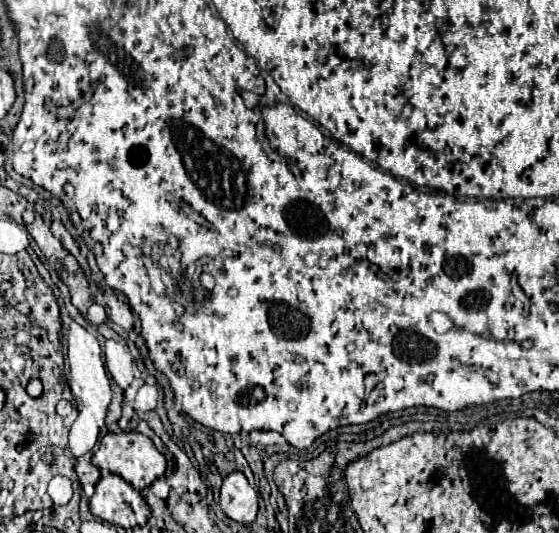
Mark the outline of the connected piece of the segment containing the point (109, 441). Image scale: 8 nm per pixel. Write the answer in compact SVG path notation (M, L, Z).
M118 431L118 433L106 433L100 441L98 451L92 457L92 463L100 469L100 471L108 471L108 473L116 473L120 477L124 477L134 489L142 491L144 487L150 487L150 483L158 477L164 475L166 469L166 459L164 455L154 447L154 443L136 431Z

